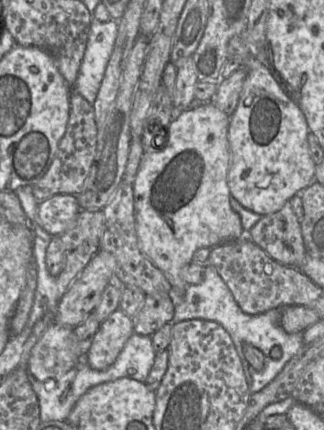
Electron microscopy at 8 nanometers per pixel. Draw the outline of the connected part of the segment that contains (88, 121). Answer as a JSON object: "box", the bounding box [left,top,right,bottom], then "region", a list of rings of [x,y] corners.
{"box":[32,88,97,202],"region":[[[71,88],[70,113],[66,131],[58,144],[56,155],[44,176],[32,186],[35,199],[40,202],[56,194],[78,195],[89,175],[97,145],[97,125],[93,104]]]}

